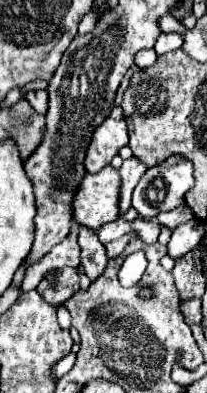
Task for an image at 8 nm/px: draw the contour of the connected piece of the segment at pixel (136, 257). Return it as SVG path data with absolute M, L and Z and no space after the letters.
M140 250L125 258L118 273L120 283L126 287L136 285L142 278L147 267L144 251Z

